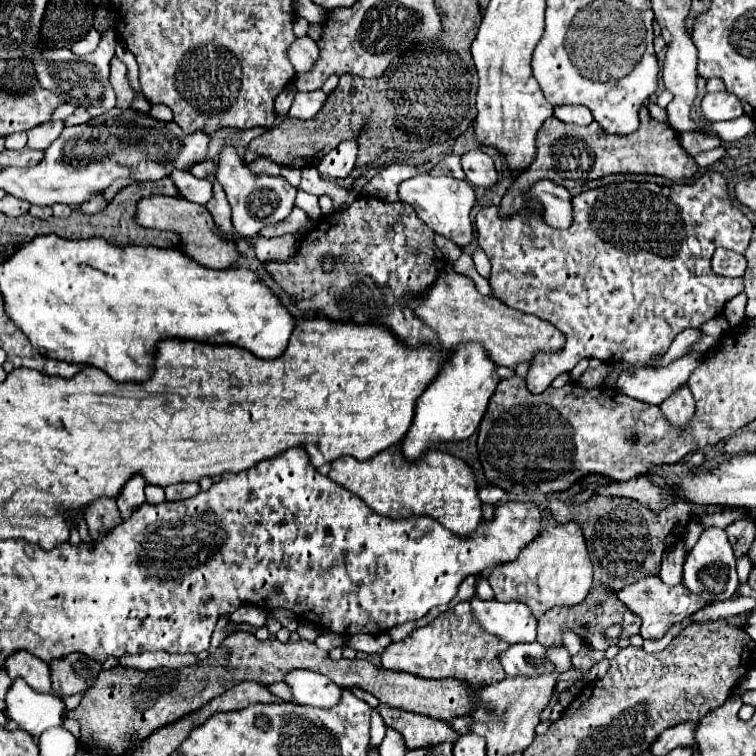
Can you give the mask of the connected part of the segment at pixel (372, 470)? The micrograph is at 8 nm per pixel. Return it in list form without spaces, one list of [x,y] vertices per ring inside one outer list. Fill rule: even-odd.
[[[389,447],[375,459],[367,461],[343,457],[331,463],[329,477],[345,489],[357,493],[375,513],[389,519],[427,515],[463,539],[467,539],[467,535],[471,535],[483,519],[479,485],[471,467],[465,461],[437,449],[431,449],[419,463],[403,463],[401,447]]]

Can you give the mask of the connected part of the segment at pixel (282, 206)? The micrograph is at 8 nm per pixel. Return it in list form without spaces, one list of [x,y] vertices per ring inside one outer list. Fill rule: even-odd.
[[[233,147],[223,149],[215,175],[217,175],[217,181],[221,183],[221,187],[225,189],[229,203],[231,203],[233,229],[241,237],[257,235],[265,225],[283,221],[283,217],[287,217],[293,209],[297,189],[291,187],[289,183],[283,183],[283,177],[251,175],[251,171],[247,171],[247,163],[237,155],[237,151]]]

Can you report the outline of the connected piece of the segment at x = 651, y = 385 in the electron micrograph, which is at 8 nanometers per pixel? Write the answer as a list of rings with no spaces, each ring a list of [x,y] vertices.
[[[693,351],[667,367],[627,367],[621,371],[617,387],[623,395],[649,405],[661,405],[667,397],[689,383],[691,373],[707,359],[707,351]]]

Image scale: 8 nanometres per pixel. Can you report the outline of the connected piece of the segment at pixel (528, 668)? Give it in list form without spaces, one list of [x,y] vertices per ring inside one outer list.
[[[515,643],[507,651],[499,655],[499,661],[507,675],[539,675],[539,671],[547,671],[547,661],[543,659],[545,647],[541,643]]]

